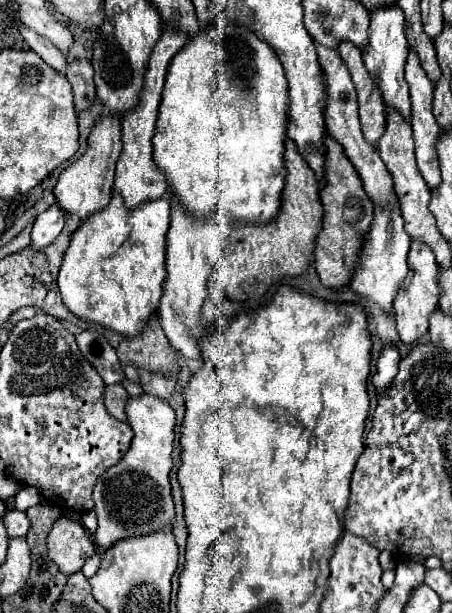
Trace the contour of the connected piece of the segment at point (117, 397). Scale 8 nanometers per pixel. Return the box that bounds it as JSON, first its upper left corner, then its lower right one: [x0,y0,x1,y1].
[106,384,128,422]

